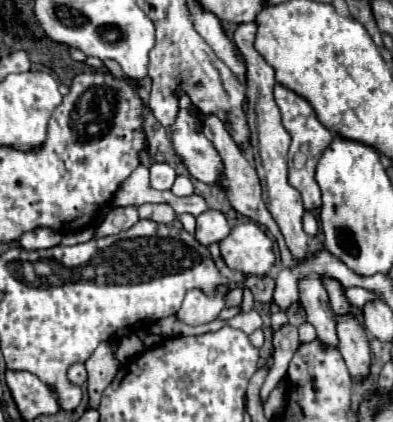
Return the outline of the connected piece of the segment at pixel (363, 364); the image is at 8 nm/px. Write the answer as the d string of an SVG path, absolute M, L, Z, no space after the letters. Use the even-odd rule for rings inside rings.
M338 317L338 351L342 353L354 383L364 383L370 375L370 345L362 323L356 317Z

